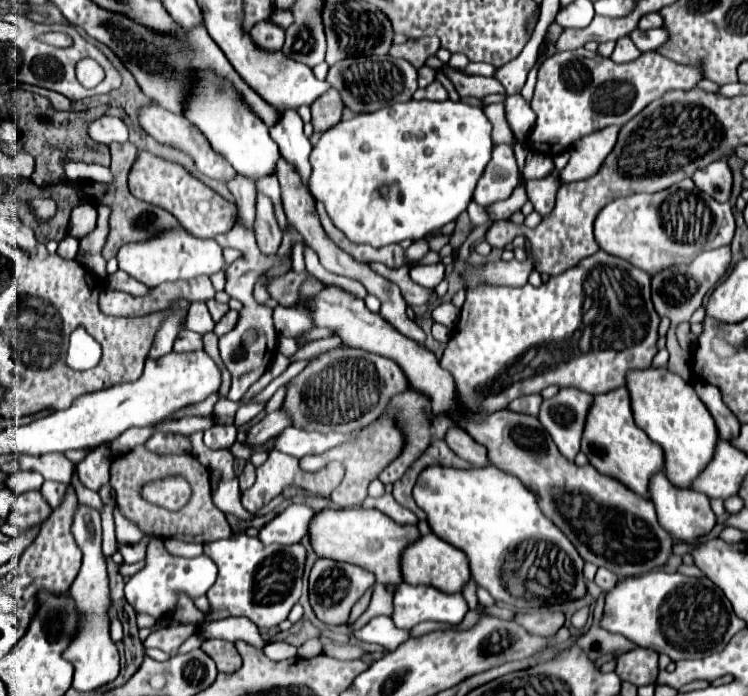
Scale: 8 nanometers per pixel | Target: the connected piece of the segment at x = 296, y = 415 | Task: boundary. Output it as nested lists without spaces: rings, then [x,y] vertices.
[[[339,346],[339,348],[327,350],[327,352],[319,354],[317,358],[313,358],[293,380],[289,380],[285,384],[285,388],[287,388],[287,394],[283,400],[283,410],[289,414],[291,426],[307,430],[307,432],[329,432],[333,428],[335,432],[347,434],[351,430],[359,430],[359,428],[365,428],[371,422],[375,422],[387,408],[389,400],[395,394],[405,392],[409,388],[409,384],[405,382],[405,374],[393,360],[387,360],[387,358],[371,354],[371,352]]]

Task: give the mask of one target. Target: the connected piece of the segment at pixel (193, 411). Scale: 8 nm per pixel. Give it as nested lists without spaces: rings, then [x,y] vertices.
[[[213,392],[203,402],[197,402],[197,404],[191,404],[191,406],[185,406],[185,408],[177,410],[173,414],[173,418],[179,420],[183,416],[211,416],[213,414],[213,406],[217,404],[217,400],[219,400],[219,392]]]

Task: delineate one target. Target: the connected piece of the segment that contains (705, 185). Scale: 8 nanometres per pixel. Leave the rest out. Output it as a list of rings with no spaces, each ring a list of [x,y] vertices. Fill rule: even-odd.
[[[711,162],[711,166],[705,166],[703,170],[697,170],[691,180],[695,182],[695,186],[703,192],[707,192],[709,196],[713,196],[717,202],[727,202],[731,196],[731,170],[727,166],[727,162]]]

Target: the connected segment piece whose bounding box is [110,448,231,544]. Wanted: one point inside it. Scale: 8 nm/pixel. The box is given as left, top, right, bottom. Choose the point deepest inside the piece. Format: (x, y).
(130, 472)

